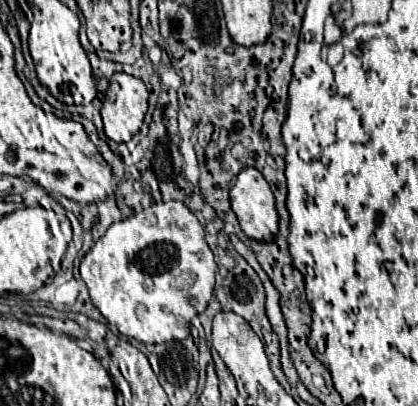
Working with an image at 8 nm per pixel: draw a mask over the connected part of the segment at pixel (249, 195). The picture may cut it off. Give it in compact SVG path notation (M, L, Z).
M245 168L237 174L231 190L231 204L241 230L251 240L271 240L271 236L279 232L275 196L259 170Z

